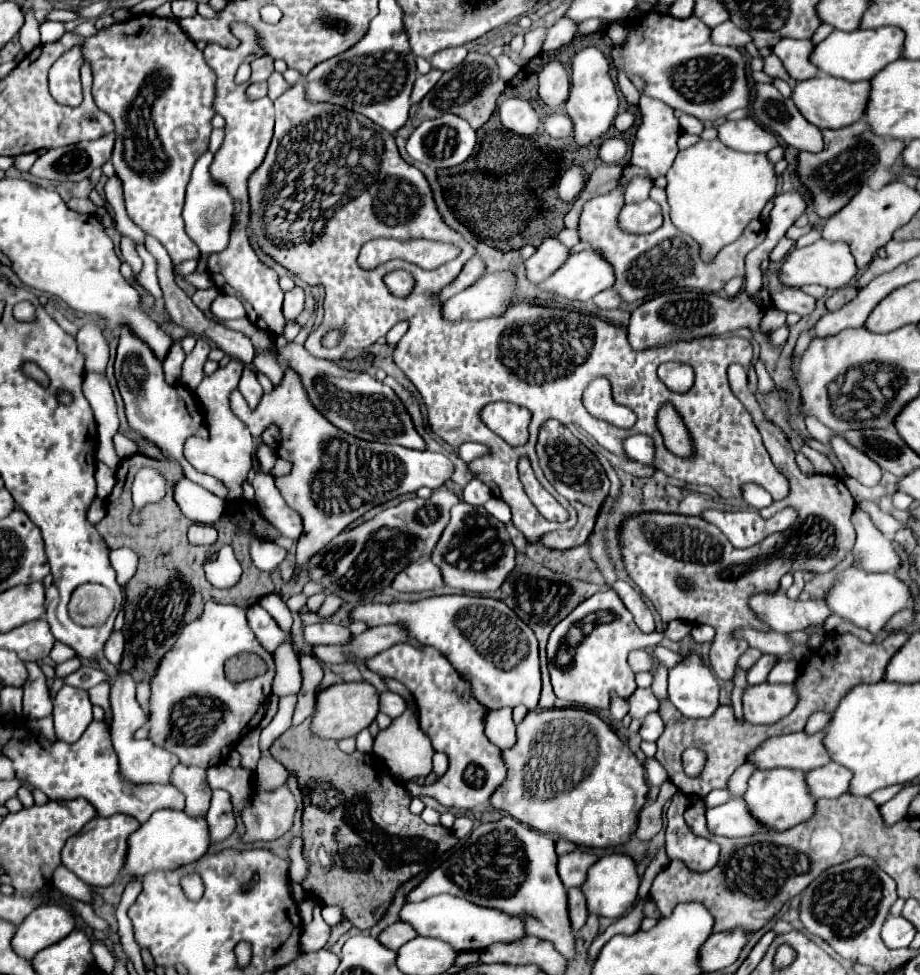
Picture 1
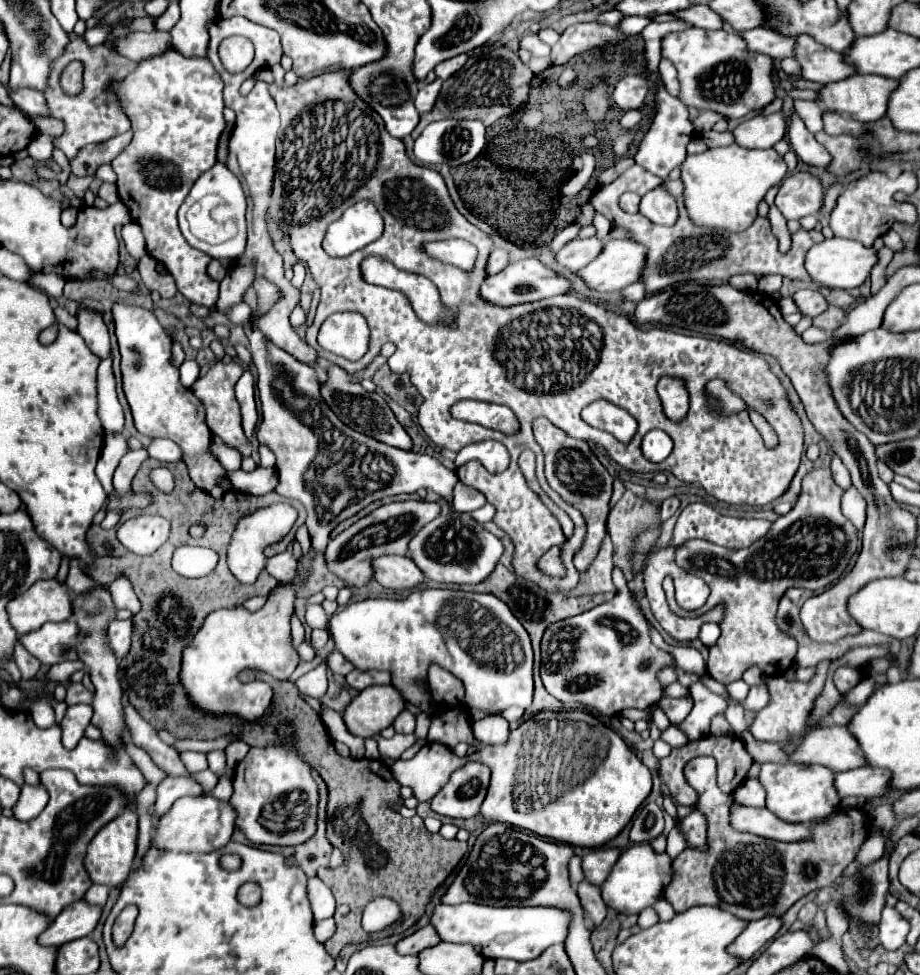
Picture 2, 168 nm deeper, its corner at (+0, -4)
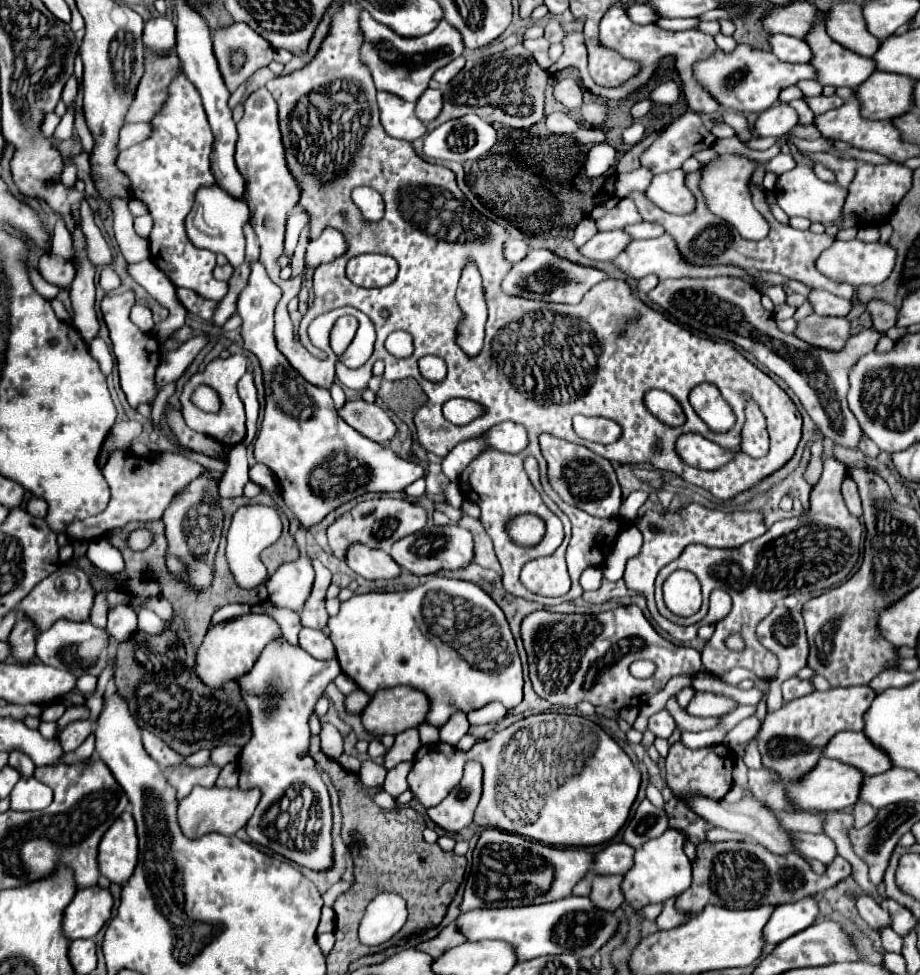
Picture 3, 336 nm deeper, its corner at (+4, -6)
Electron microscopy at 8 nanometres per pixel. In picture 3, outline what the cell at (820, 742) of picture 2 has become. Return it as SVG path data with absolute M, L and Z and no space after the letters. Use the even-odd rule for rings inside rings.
M863 732L835 734L825 748L825 756L851 764L867 776L883 774L893 766L887 754L883 750L877 750L877 746L873 746L873 742L869 742L869 738L865 738Z

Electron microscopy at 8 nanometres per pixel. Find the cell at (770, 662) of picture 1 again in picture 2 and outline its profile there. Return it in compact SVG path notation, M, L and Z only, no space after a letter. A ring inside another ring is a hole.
M737 680L737 682L729 684L727 690L729 690L729 694L731 694L735 700L739 700L739 702L743 702L743 700L747 698L747 694L749 694L749 686L747 686L743 680Z

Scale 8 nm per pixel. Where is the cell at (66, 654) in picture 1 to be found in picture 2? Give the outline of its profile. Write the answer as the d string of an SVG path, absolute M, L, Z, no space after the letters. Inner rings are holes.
M73 660L73 662L61 662L61 664L51 666L47 678L49 678L51 682L67 682L69 676L71 676L75 670L81 670L81 668L83 668L83 664L81 664L79 660Z

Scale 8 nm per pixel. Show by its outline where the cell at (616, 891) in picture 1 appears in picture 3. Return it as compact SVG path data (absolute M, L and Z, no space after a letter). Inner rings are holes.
M667 828L659 838L653 838L645 846L637 848L635 866L625 874L625 880L621 886L625 900L635 910L641 910L647 904L665 902L673 896L679 896L691 886L691 860L683 852L685 840L687 840L685 832Z

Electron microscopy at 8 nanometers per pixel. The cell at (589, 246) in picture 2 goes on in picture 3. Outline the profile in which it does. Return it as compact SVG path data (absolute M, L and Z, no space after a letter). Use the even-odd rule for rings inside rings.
M623 230L599 232L585 246L581 246L581 252L591 260L613 260L631 240L633 238Z

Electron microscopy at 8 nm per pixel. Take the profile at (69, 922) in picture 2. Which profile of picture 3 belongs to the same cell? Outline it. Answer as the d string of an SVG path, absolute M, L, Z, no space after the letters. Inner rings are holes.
M97 884L81 888L65 910L63 918L65 936L69 940L95 938L95 934L111 918L113 904L115 900L109 888L101 888Z

